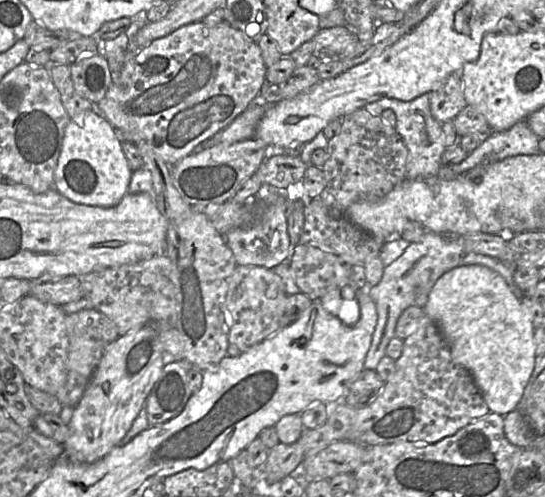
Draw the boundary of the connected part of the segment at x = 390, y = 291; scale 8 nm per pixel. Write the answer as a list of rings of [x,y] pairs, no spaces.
[[[427,232],[421,242],[411,243],[398,259],[384,268],[382,280],[377,285],[370,286],[369,295],[376,304],[378,320],[366,355],[365,368],[375,370],[380,360],[386,355],[386,348],[391,339],[396,336],[396,324],[403,311],[410,306],[424,308],[437,280],[456,267],[483,265],[496,271],[521,301],[525,293],[516,285],[513,270],[496,258],[467,250],[455,237],[459,236]]]

